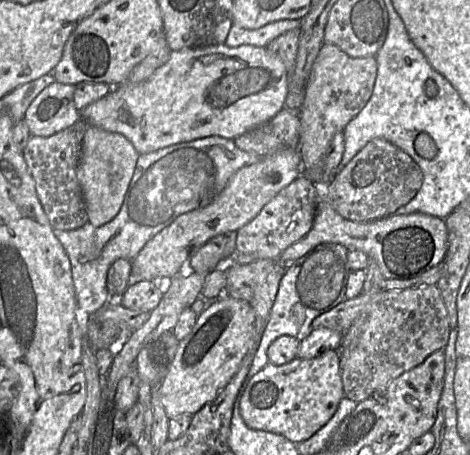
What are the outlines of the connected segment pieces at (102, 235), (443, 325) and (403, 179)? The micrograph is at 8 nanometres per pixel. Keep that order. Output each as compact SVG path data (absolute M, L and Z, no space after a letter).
M209 136L171 145L151 153L139 154L134 175L115 218L98 227L88 221L74 230L53 230L70 261L79 314L92 315L106 305L109 298L107 272L114 261L120 258L133 260L152 237L170 225L178 216L209 205L239 169L261 159L257 153L245 152L238 148L233 139L219 136Z
M427 285L422 286L420 288L409 288L404 290L389 290L389 291L380 291L376 294L360 294L356 298L345 300L342 303L338 304L336 307L332 308L331 310L319 315L316 317L312 322L312 330L319 329L319 328L328 328L335 331L338 331L345 335L347 331L352 326L355 319L361 314L365 313L367 322L365 325L365 329L363 333L361 334L357 344L353 348L341 348L338 350L340 353L340 368L341 368L341 378L343 382L343 390L344 394L347 398L359 403L367 398L374 397L380 393L382 393L385 397L385 390L389 383L399 377L404 372L420 365L425 361L425 359L430 356L432 353L436 352L437 350L444 350L445 346L447 345L448 339L449 339L449 333L450 333L450 320L449 315L444 303L444 300L442 298L441 292L438 289L436 285Z
M373 139L338 172L331 182L319 188L319 200L327 201L342 217L367 223L386 218L408 204L423 184L419 165L403 150L384 139Z

